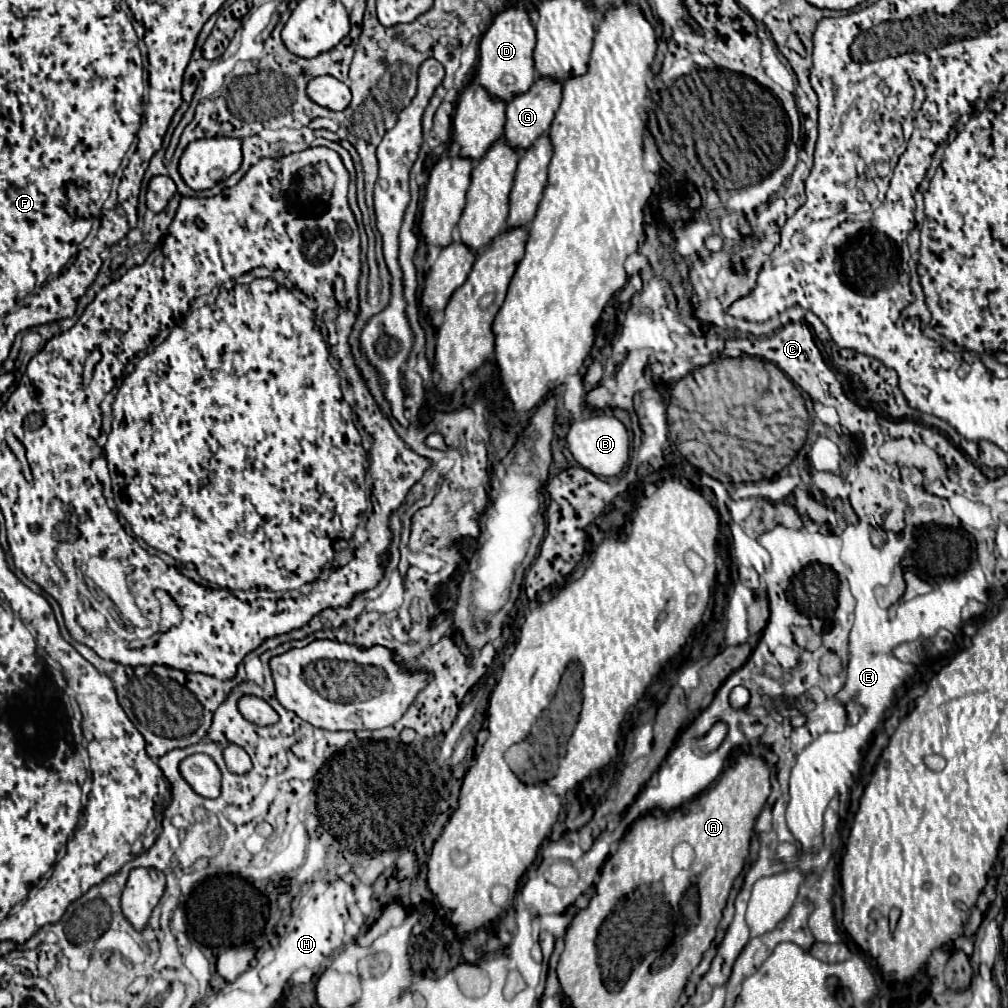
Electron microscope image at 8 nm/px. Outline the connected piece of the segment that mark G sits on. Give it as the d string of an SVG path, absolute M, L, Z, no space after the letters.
M539 77L533 87L507 103L507 123L505 123L505 143L515 151L527 151L541 135L545 135L553 123L555 111L561 103L561 83Z

